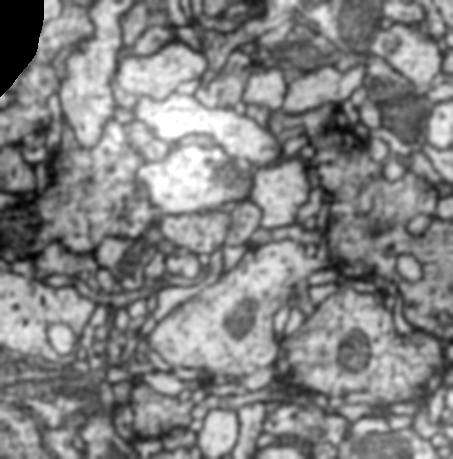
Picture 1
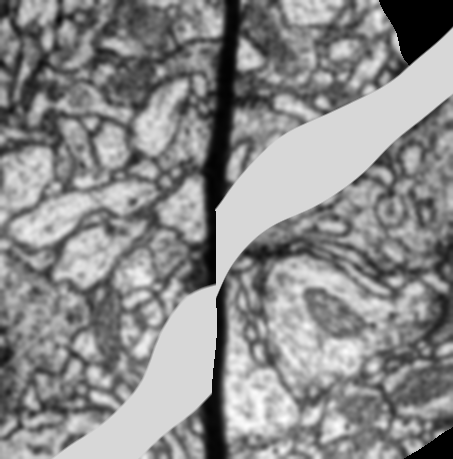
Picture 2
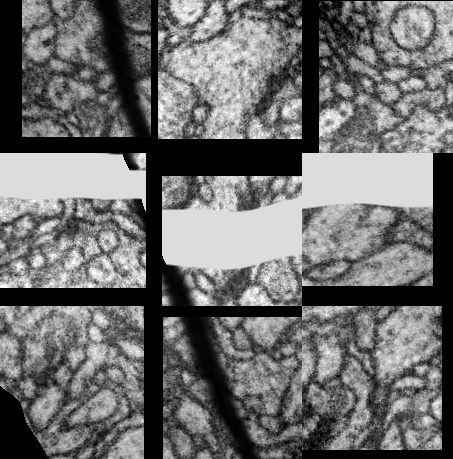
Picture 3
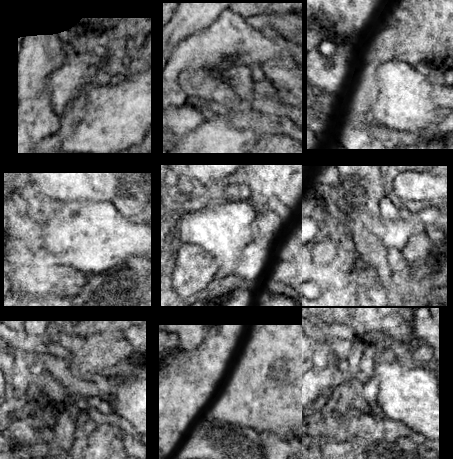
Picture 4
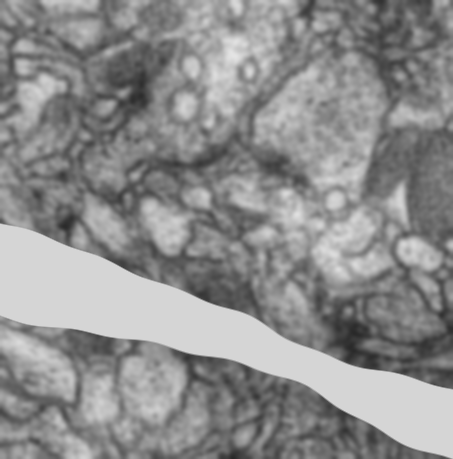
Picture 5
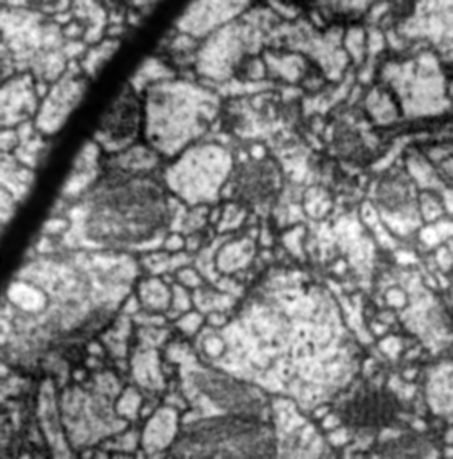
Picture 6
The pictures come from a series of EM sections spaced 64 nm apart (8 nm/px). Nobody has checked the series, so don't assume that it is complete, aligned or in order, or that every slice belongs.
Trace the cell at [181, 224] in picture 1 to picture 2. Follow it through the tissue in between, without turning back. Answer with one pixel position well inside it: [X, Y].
[126, 277]

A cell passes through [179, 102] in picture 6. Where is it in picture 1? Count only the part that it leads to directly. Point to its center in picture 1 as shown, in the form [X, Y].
[310, 92]

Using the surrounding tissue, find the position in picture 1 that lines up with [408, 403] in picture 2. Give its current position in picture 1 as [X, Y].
[347, 457]

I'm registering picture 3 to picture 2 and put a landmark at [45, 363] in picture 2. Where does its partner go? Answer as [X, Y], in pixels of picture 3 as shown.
[432, 106]

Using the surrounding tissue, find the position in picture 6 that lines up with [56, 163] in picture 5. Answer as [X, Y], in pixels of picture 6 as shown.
[255, 63]

